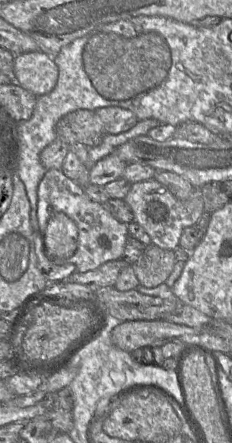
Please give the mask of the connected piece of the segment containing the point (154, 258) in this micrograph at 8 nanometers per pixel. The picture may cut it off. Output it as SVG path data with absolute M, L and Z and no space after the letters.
M150 243L132 267L139 284L151 288L165 283L175 263L174 251L165 250Z

